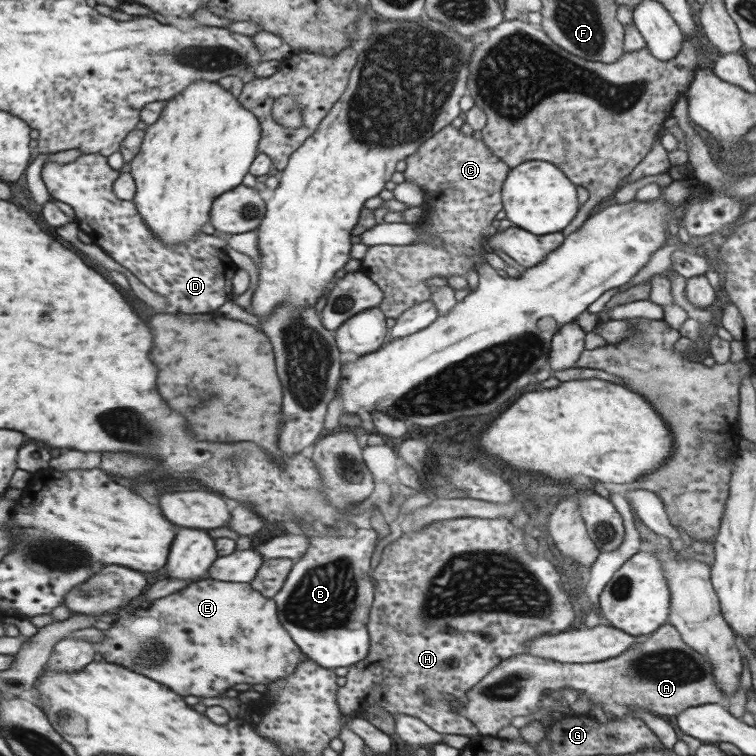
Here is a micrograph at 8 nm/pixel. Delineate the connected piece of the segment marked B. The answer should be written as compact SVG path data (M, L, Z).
M355 529L348 537L330 537L321 533L311 534L308 538L307 554L297 561L289 574L281 592L274 596L278 603L279 619L287 626L289 634L306 654L305 658L326 669L350 667L355 662L362 661L369 652L370 638L367 638L365 622L371 602L374 602L374 592L369 582L369 558L375 546L373 529Z

